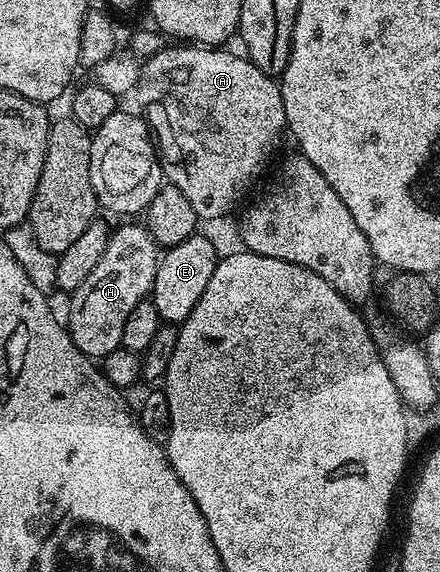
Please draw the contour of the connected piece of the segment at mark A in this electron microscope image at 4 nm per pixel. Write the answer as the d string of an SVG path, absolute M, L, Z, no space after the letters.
M179 43L174 46L176 49L164 47L152 57L146 58L142 62L139 71L139 84L137 94L143 100L142 112L145 114L145 120L150 129L154 144L157 146L160 167L163 169L164 178L185 199L189 199L189 204L193 206L196 218L200 222L215 221L218 217L223 217L247 192L251 189L251 184L259 177L259 172L263 169L263 164L271 157L271 152L275 149L275 144L279 141L279 136L285 133L287 129L287 120L285 119L285 103L281 99L279 90L279 81L272 74L261 71L246 56L238 57L235 53L230 53L227 47L200 47L194 43Z

